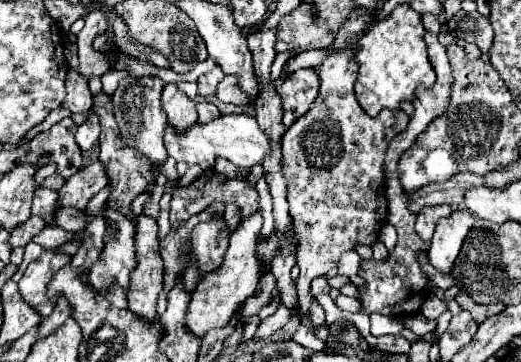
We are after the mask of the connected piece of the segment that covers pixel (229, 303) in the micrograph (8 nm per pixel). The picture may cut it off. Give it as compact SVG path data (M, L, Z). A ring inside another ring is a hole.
M259 211L255 215L243 219L239 223L237 231L229 239L229 249L225 253L221 267L215 269L213 273L207 273L207 277L201 279L195 293L191 295L191 301L189 301L189 307L185 313L185 321L187 321L187 329L193 331L195 337L203 339L207 335L207 331L227 327L229 321L233 319L233 315L237 313L237 309L241 307L241 303L255 293L255 289L259 285L259 273L261 273L257 257L255 257L255 243L259 239L261 225L263 225L263 219L261 219Z

